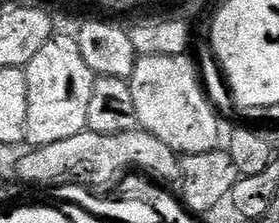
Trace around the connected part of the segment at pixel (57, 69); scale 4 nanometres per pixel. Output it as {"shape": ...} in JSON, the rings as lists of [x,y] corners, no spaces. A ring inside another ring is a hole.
{"shape":[[[72,33],[61,34],[49,38],[35,56],[23,68],[27,76],[27,128],[25,142],[30,147],[55,144],[59,140],[67,140],[76,134],[84,134],[88,124],[88,108],[91,103],[95,75],[91,68],[87,68],[87,60],[83,60],[83,52],[79,52],[79,44]]]}

